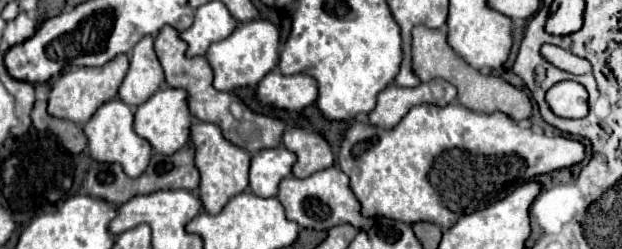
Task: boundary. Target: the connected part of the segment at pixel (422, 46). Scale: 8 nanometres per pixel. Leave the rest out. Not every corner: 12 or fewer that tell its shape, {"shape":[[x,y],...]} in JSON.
{"shape":[[417,25],[413,73],[445,79],[459,103],[517,123],[531,101],[501,77],[485,77],[449,49],[443,29]]}

